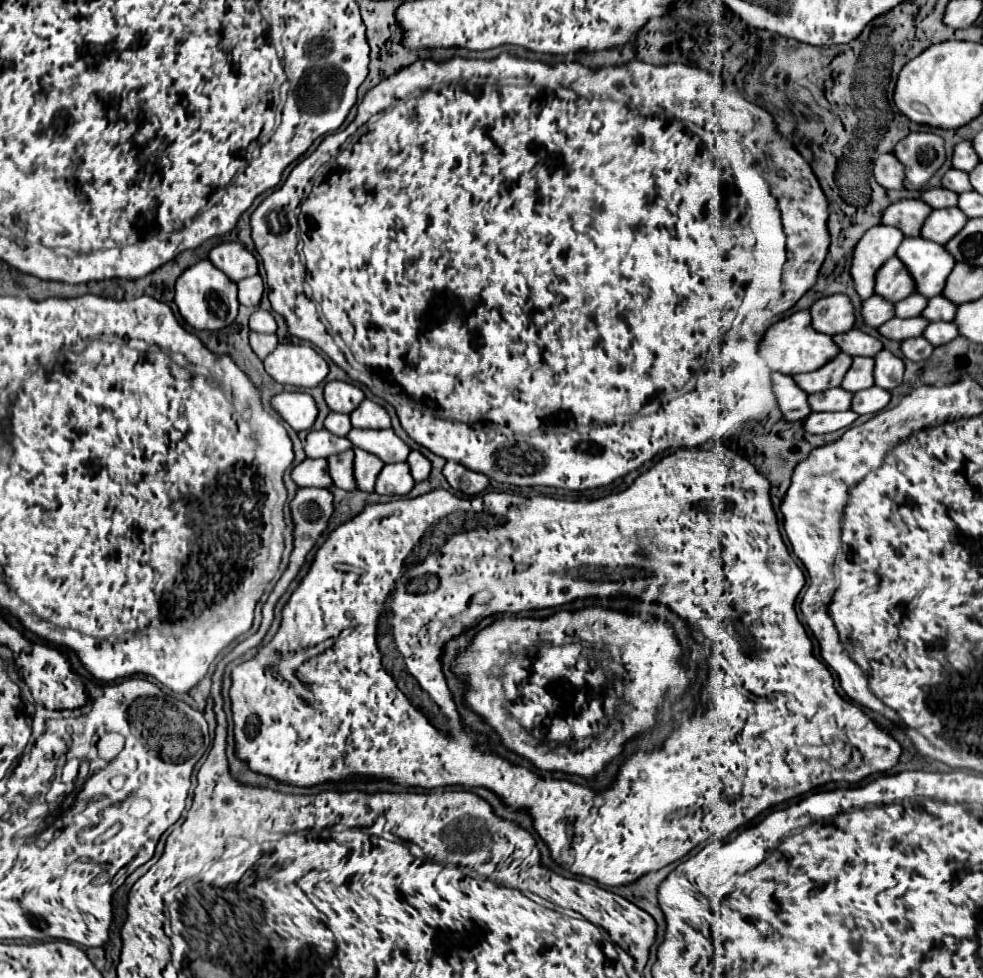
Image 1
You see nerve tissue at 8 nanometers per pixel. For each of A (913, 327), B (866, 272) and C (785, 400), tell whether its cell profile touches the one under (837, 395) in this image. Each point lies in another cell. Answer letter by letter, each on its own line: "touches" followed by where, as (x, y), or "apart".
A: apart
B: apart
C: touches (807, 403)

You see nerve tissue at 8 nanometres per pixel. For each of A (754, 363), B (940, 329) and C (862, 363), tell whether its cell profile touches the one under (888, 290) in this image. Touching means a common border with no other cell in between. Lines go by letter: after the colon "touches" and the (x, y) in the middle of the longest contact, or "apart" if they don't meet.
A: apart
B: apart
C: apart

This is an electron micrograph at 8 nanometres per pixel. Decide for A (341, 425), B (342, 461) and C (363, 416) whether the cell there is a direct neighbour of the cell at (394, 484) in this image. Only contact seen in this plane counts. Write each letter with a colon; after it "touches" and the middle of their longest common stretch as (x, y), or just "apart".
A: apart
B: apart
C: apart

